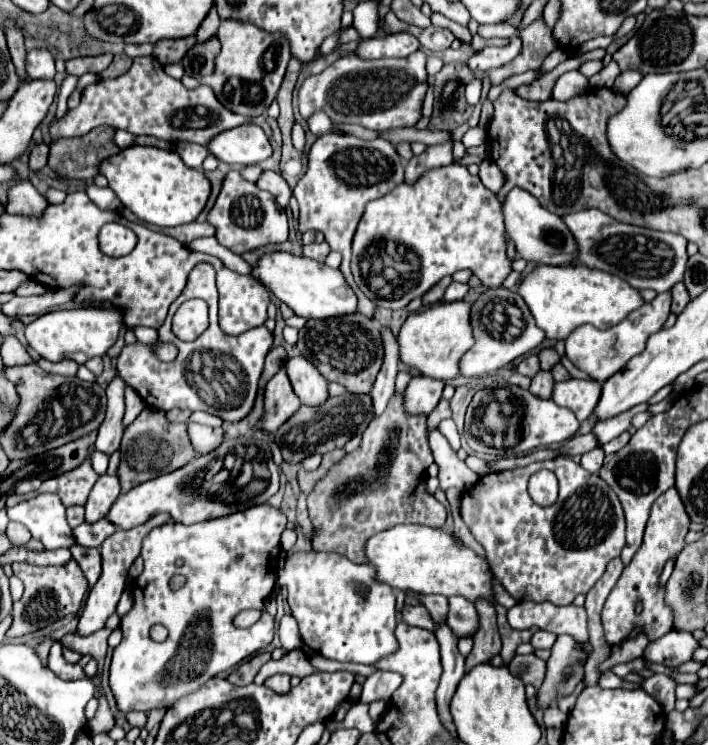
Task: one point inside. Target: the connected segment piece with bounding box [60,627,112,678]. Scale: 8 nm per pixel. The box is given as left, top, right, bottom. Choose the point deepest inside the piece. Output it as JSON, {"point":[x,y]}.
{"point":[95,645]}

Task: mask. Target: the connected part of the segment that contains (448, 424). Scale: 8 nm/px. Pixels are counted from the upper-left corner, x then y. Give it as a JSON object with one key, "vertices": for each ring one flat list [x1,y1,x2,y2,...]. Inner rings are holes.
{"vertices":[[444,419,444,421,440,421,438,429,440,429,440,433,450,441,452,449,458,451,458,449,460,449,460,435,458,435,458,429,456,429,456,425,452,423,452,419]]}

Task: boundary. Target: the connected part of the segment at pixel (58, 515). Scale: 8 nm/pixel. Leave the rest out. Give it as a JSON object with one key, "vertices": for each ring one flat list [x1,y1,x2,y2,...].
{"vertices":[[40,493,36,497,20,501,18,505,8,509,8,517,10,517,10,521,18,521,18,523,26,525,28,531,32,533,32,537,42,541,46,549,58,549,58,547,68,549,70,545,76,543,72,539,72,529,66,523,66,507,60,501,60,497,56,497,54,493]]}

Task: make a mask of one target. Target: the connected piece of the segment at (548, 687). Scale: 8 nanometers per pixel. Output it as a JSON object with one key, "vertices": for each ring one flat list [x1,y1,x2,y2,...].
{"vertices":[[558,635,552,655,548,659,548,671,542,687,538,689,540,707,556,703,556,695,568,695,584,679,584,665,580,661,588,659,584,651,578,649,574,639,568,635]]}

